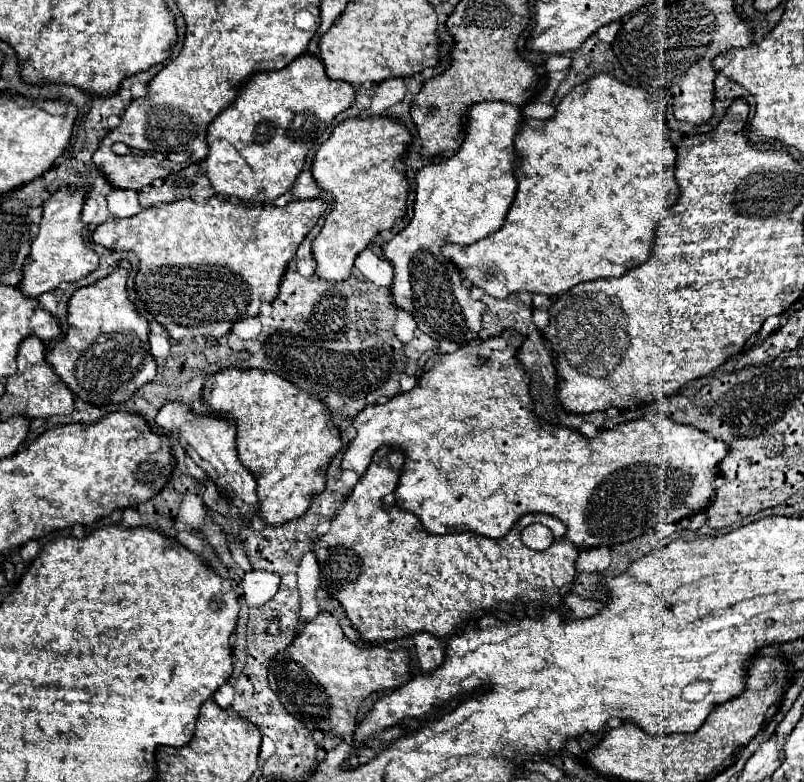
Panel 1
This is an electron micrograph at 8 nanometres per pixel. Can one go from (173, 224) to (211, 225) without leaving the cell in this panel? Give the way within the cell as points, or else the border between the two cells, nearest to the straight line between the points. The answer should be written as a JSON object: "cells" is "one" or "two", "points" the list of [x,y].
{"cells":"one","points":[[196,227]]}

